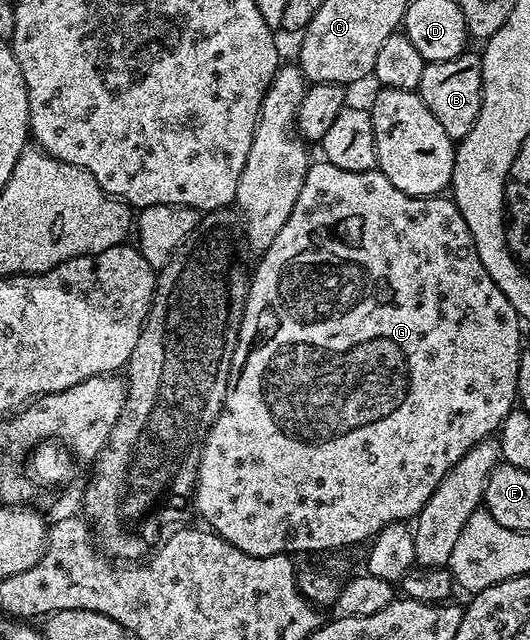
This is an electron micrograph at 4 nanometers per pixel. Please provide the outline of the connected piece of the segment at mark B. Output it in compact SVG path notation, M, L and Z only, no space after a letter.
M478 53L470 54L457 55L452 61L426 64L417 90L424 105L432 109L432 117L440 121L444 133L455 141L472 133L472 125L476 125L476 117L480 117L482 108L482 57Z

